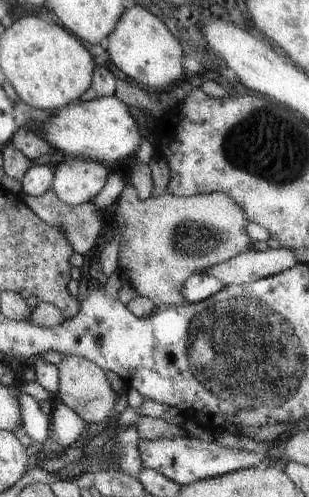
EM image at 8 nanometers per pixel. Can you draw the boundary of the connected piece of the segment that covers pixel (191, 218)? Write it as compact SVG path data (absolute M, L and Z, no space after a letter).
M125 182L114 210L121 222L116 266L127 274L126 282L137 295L149 298L154 306L181 304L179 288L191 274L251 248L245 228L250 221L227 194L209 192L177 197L166 192L139 200L133 192L133 184Z

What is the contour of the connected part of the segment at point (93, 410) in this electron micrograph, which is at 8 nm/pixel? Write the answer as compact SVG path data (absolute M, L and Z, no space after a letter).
M64 355L56 367L58 368L58 387L54 394L54 401L74 410L87 425L112 418L115 392L111 390L111 384L105 378L102 368L86 358L75 355Z

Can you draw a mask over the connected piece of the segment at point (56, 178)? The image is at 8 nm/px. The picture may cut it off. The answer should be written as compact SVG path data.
M64 156L54 169L51 190L65 204L83 204L103 188L109 169L100 162Z

